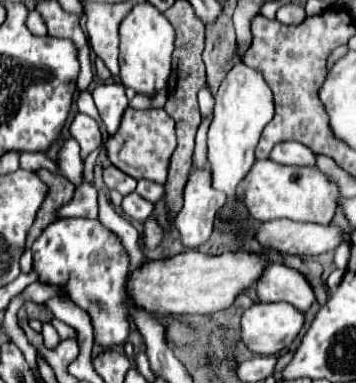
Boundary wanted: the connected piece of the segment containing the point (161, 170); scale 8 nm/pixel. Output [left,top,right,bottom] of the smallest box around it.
[106,109,176,183]

